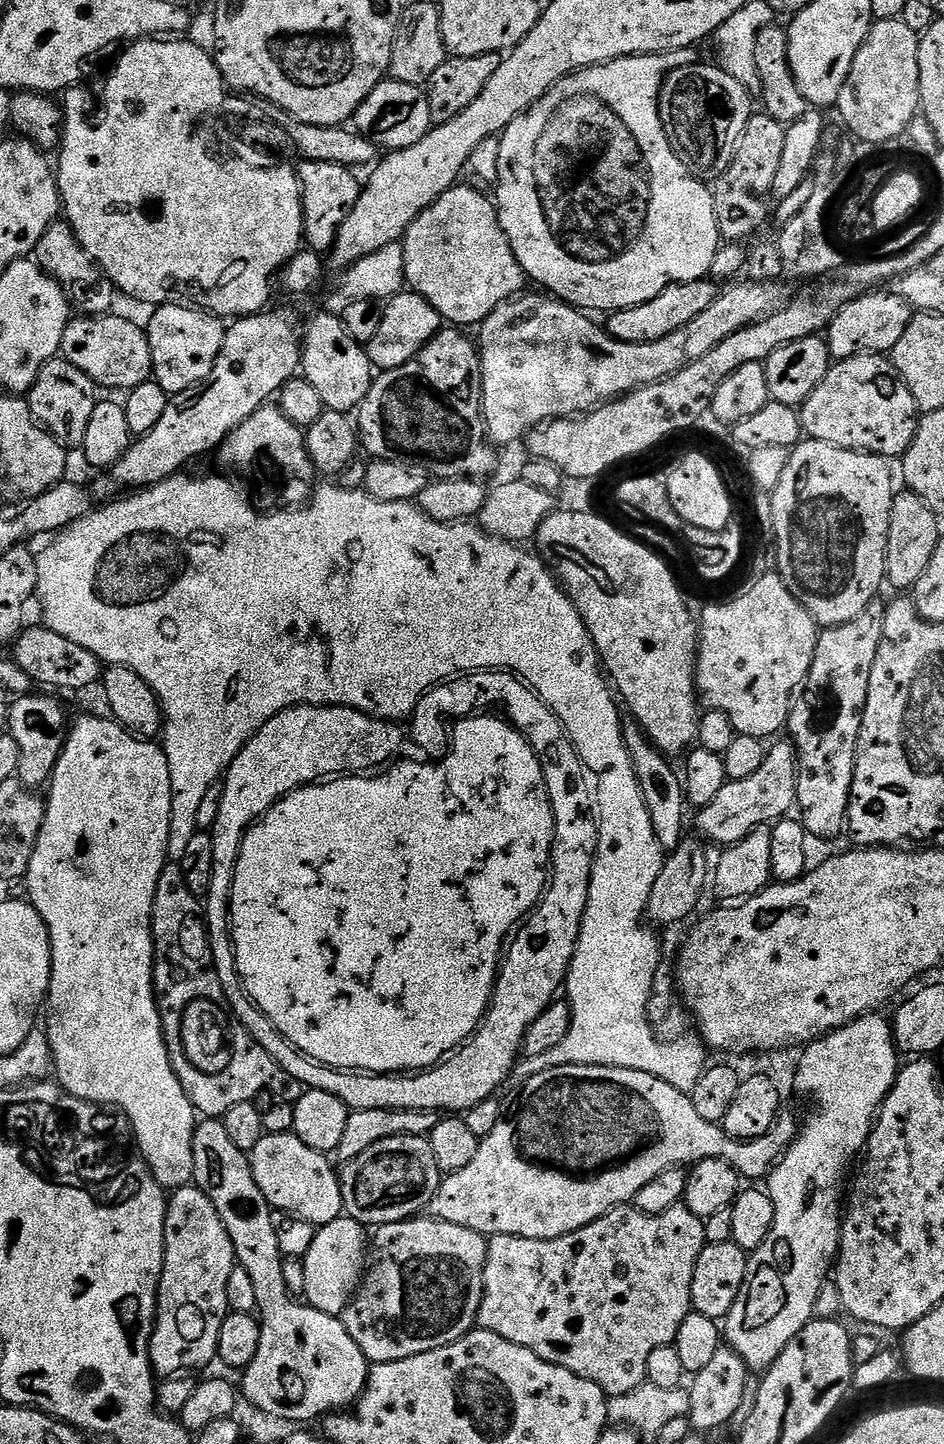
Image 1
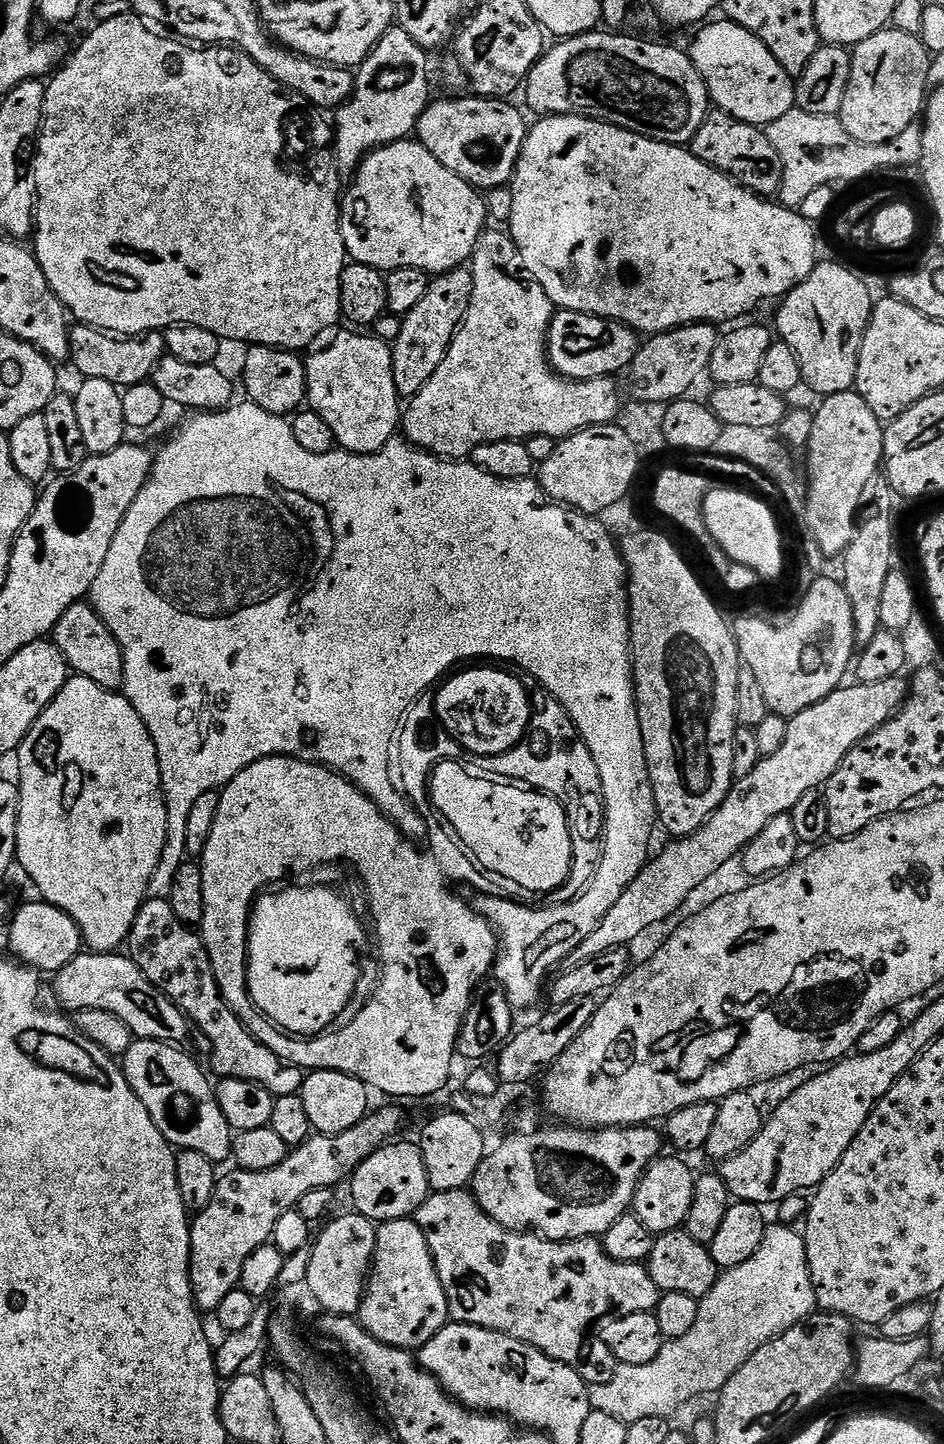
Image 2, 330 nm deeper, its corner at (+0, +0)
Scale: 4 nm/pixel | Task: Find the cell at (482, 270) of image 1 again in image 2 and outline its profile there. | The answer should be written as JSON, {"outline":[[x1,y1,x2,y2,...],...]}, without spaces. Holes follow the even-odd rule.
{"outline":[[409,138,399,140,393,144,387,144,384,148,376,148,360,163,360,167,354,173,354,179,356,181,349,188,347,185,346,191,342,196,340,229,344,239,345,253,355,263,365,264,371,268,379,268,385,274,398,270,402,266,414,266,418,270,429,274,439,274,441,272,449,272,455,268,465,267,471,261,476,244,480,241,480,235,486,230,487,224,484,223,489,223,490,220,485,197,477,189,473,188,472,185,466,183,465,180,458,178,458,174,446,170,446,166,442,166,442,162,438,162,438,158,434,158,434,154,430,154,430,150,426,150,426,146,422,146,415,139]]}

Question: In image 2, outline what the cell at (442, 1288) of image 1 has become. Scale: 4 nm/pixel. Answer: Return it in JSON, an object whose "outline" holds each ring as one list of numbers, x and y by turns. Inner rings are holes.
{"outline":[[415,1219,385,1220,376,1229,376,1249,358,1313,360,1325,386,1346,418,1350,449,1323,446,1290,438,1278,426,1234]]}

